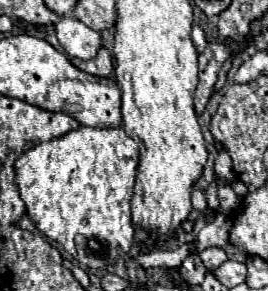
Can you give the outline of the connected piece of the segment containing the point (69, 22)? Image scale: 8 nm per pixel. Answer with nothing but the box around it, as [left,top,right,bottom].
[56,16,102,60]

